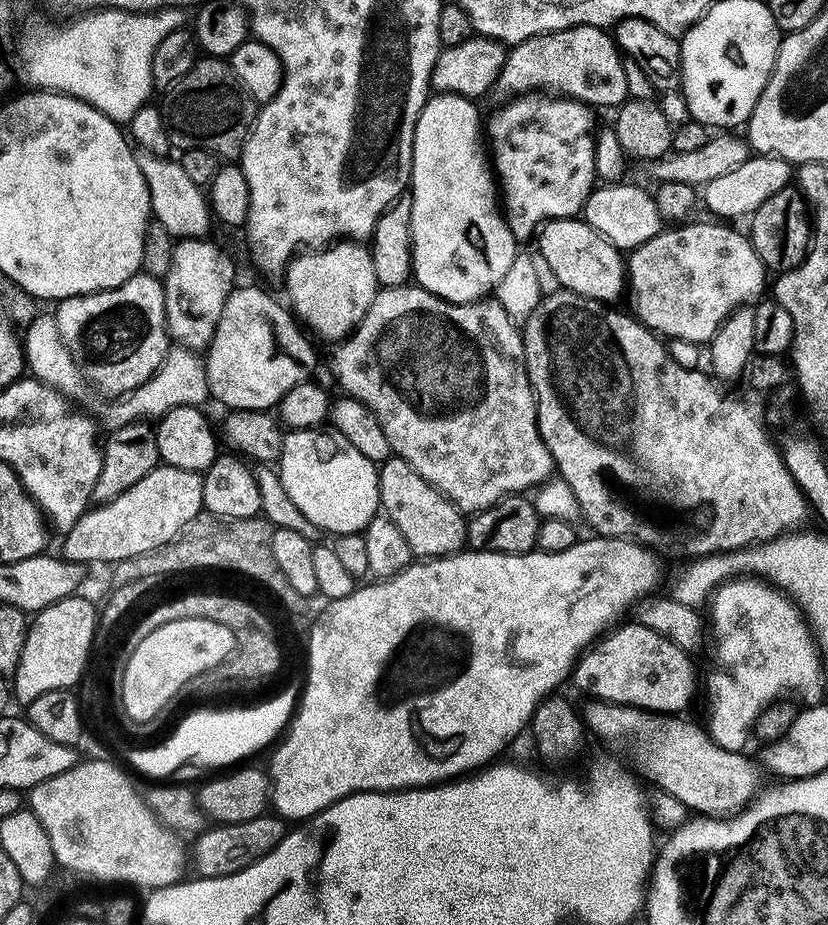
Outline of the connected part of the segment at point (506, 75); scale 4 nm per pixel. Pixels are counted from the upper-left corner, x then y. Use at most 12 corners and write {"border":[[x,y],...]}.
{"border":[[585,24],[507,49],[496,92],[612,110],[629,99],[622,53]]}

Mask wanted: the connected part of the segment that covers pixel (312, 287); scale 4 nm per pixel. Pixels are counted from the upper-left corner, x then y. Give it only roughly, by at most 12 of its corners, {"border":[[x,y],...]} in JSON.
{"border":[[371,251],[297,255],[287,303],[322,339],[356,331],[378,291]]}

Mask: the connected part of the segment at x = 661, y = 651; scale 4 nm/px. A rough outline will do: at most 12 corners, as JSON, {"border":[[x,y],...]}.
{"border":[[641,624],[601,635],[571,683],[683,713],[689,653]]}

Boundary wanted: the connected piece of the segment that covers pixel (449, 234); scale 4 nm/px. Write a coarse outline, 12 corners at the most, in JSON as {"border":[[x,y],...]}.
{"border":[[429,95],[412,139],[410,268],[483,300],[518,241],[482,116]]}

